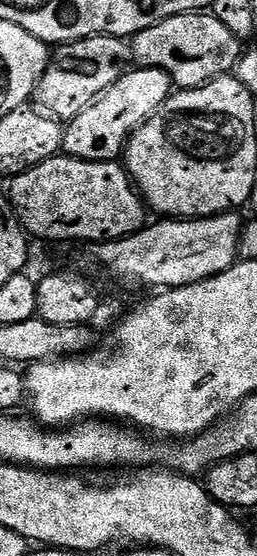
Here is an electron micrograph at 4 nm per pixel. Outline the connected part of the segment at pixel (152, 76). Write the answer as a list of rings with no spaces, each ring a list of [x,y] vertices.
[[[131,68],[93,105],[68,122],[62,144],[65,156],[81,161],[118,161],[133,133],[160,111],[171,92],[172,82],[164,70]]]

